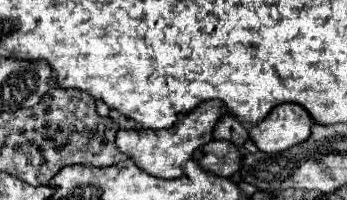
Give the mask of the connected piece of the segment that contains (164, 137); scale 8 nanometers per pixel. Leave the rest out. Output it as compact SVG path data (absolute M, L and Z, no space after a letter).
M207 100L199 104L193 112L181 114L171 128L157 130L157 134L155 130L149 130L149 134L141 134L137 130L119 130L117 146L121 152L129 154L135 162L139 162L139 166L151 176L181 178L185 172L185 162L193 156L193 152L213 140L213 128L223 114L227 114L227 108L219 100Z

